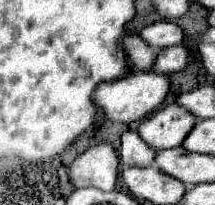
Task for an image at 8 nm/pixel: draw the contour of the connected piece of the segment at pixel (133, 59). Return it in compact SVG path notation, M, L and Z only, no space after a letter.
M126 35L122 39L122 49L128 57L128 61L140 69L140 71L150 71L154 67L154 51L140 39L140 35Z

